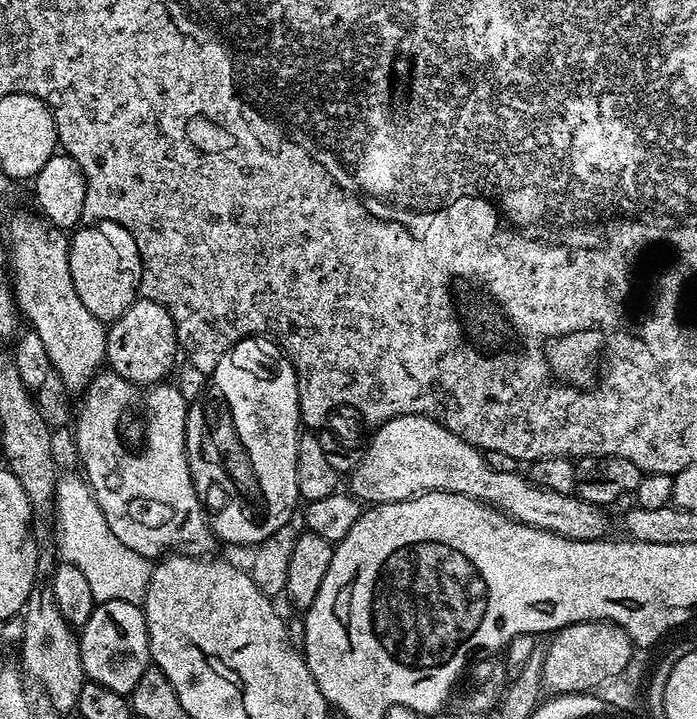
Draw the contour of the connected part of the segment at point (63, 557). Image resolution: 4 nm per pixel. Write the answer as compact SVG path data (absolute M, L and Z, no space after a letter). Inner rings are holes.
M70 474L61 475L57 479L54 497L54 508L56 504L56 548L60 551L59 559L65 564L73 564L78 566L78 570L82 570L86 582L90 582L90 594L93 601L121 600L131 604L143 601L153 570L149 557L122 546L122 542L118 542L118 538L114 538L114 530L110 530L102 510L96 504L96 497L92 495L92 489L89 488L87 479L83 475L66 475Z

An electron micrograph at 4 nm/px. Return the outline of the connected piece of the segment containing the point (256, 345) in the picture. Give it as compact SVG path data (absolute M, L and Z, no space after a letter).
M257 334L254 336L245 336L243 340L238 341L237 344L232 345L227 352L223 352L220 355L220 361L214 366L214 370L207 377L204 391L200 393L199 397L191 401L188 417L186 418L186 426L184 427L184 437L186 438L186 454L188 455L188 469L192 475L192 481L196 487L196 493L200 496L200 502L204 505L205 513L211 523L213 533L217 537L220 536L228 544L249 544L249 546L255 546L261 544L266 538L270 538L270 534L274 534L274 530L279 528L289 527L290 521L288 519L292 516L292 511L295 510L296 504L298 508L298 501L300 500L300 491L298 490L298 482L296 481L296 455L298 454L298 446L300 445L300 437L302 435L302 421L300 418L300 395L298 394L298 388L300 386L299 380L296 378L296 368L292 365L291 360L282 351L281 345L277 343L275 339L269 338L264 334Z

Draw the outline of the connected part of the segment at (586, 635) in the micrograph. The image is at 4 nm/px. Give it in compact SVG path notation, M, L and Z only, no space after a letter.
M587 620L581 624L567 624L546 644L543 687L549 693L592 692L606 678L619 674L634 653L632 639L616 624L607 620Z

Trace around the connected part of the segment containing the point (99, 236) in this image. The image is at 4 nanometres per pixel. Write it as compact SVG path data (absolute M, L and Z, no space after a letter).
M80 226L68 241L68 266L82 306L108 326L138 299L138 260L131 247L120 249L104 226Z

